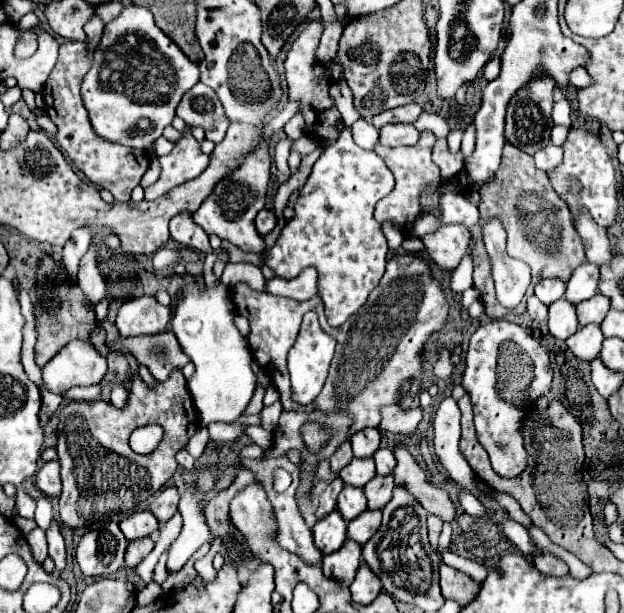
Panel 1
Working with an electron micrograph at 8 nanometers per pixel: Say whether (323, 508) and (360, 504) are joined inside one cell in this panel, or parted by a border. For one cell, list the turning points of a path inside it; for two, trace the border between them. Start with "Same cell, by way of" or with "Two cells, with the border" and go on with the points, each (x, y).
Two cells, with the border (337, 509), (337, 497), (345, 485)

